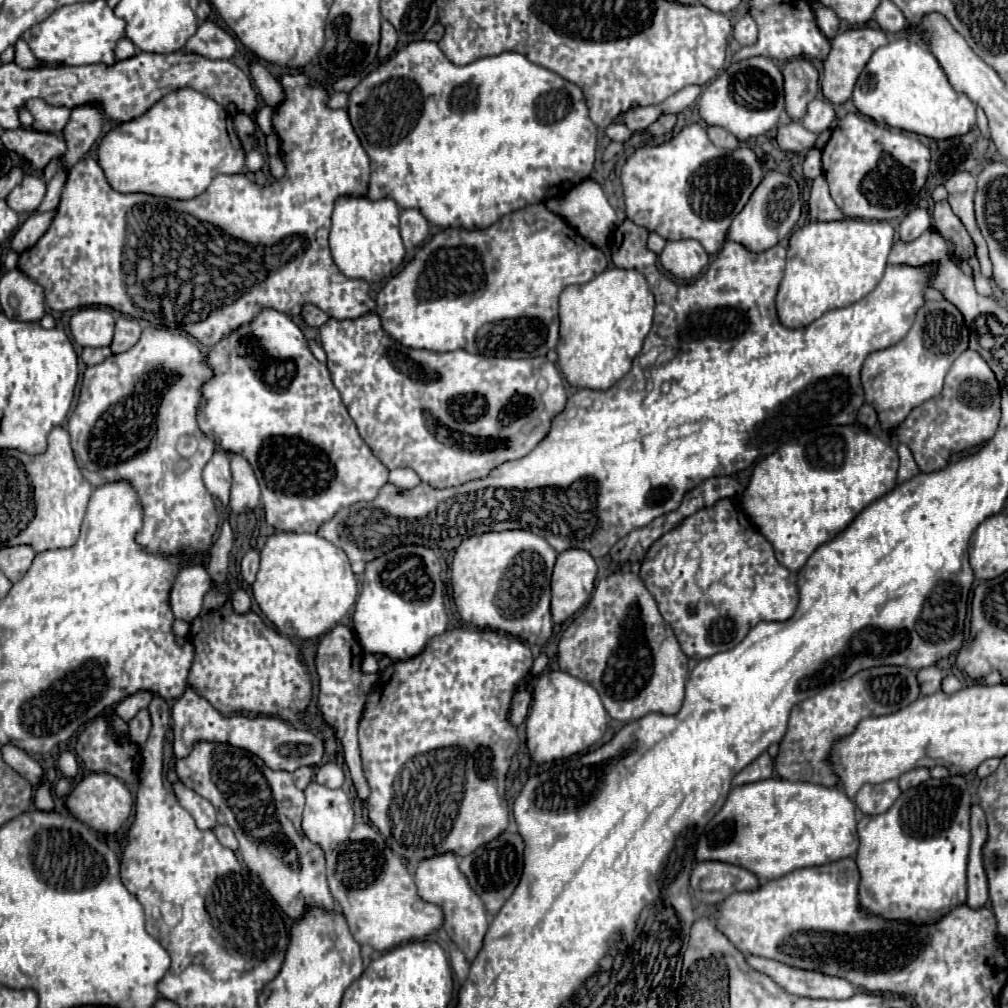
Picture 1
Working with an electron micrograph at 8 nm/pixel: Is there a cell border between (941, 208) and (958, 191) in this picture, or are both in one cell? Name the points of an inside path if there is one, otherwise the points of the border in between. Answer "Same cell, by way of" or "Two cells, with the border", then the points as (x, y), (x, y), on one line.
Two cells, with the border (946, 200), (951, 205), (955, 216), (961, 220), (965, 230), (967, 230), (972, 238), (975, 245), (974, 253)

